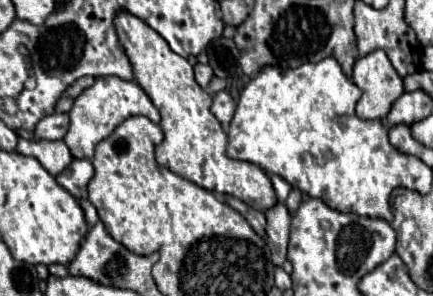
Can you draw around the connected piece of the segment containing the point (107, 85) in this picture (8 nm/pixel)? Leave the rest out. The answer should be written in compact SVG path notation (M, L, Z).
M98 77L92 87L82 91L70 109L70 127L64 137L72 157L76 159L92 159L94 149L100 141L104 141L124 119L132 115L144 115L154 123L160 123L160 113L142 87L134 81L124 81L120 77Z

